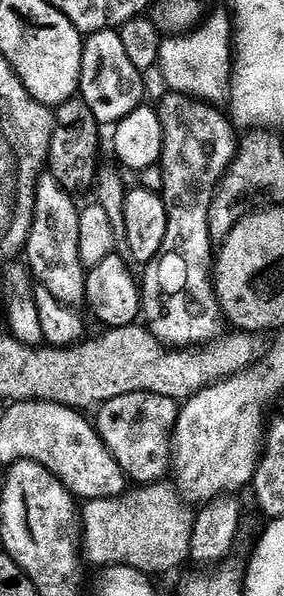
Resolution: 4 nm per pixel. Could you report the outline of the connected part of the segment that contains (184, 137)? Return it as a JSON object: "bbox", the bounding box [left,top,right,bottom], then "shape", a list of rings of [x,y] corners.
{"bbox":[144,91,239,350],"shape":[[[167,91],[166,97],[156,104],[156,111],[162,129],[164,130],[164,146],[162,147],[162,188],[160,195],[166,203],[168,214],[168,230],[164,238],[162,255],[144,276],[144,294],[147,299],[152,298],[154,306],[148,327],[159,343],[174,350],[186,350],[191,346],[209,345],[218,336],[218,331],[224,328],[224,317],[218,300],[214,296],[212,281],[212,248],[210,243],[210,207],[218,191],[218,183],[222,181],[234,155],[238,153],[239,137],[234,136],[236,128],[225,115],[216,112],[209,103],[197,101],[174,91]]]}

